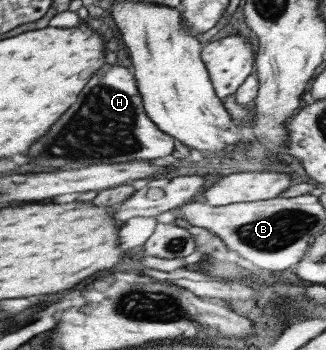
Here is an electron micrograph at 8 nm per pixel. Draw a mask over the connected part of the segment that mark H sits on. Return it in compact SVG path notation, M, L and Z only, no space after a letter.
M105 63L87 82L85 92L79 94L77 102L61 116L61 120L35 140L31 150L27 150L27 156L31 156L31 164L53 168L51 172L57 172L134 160L161 161L174 151L175 141L147 116L133 70Z

